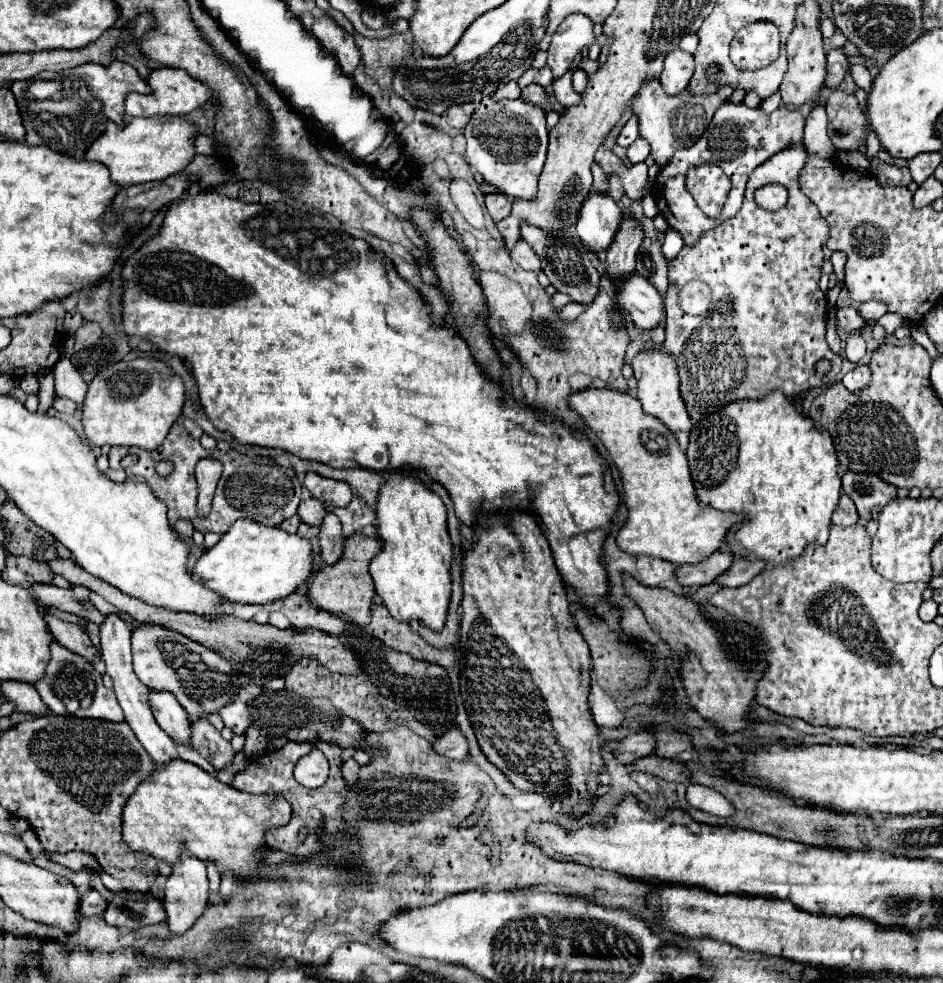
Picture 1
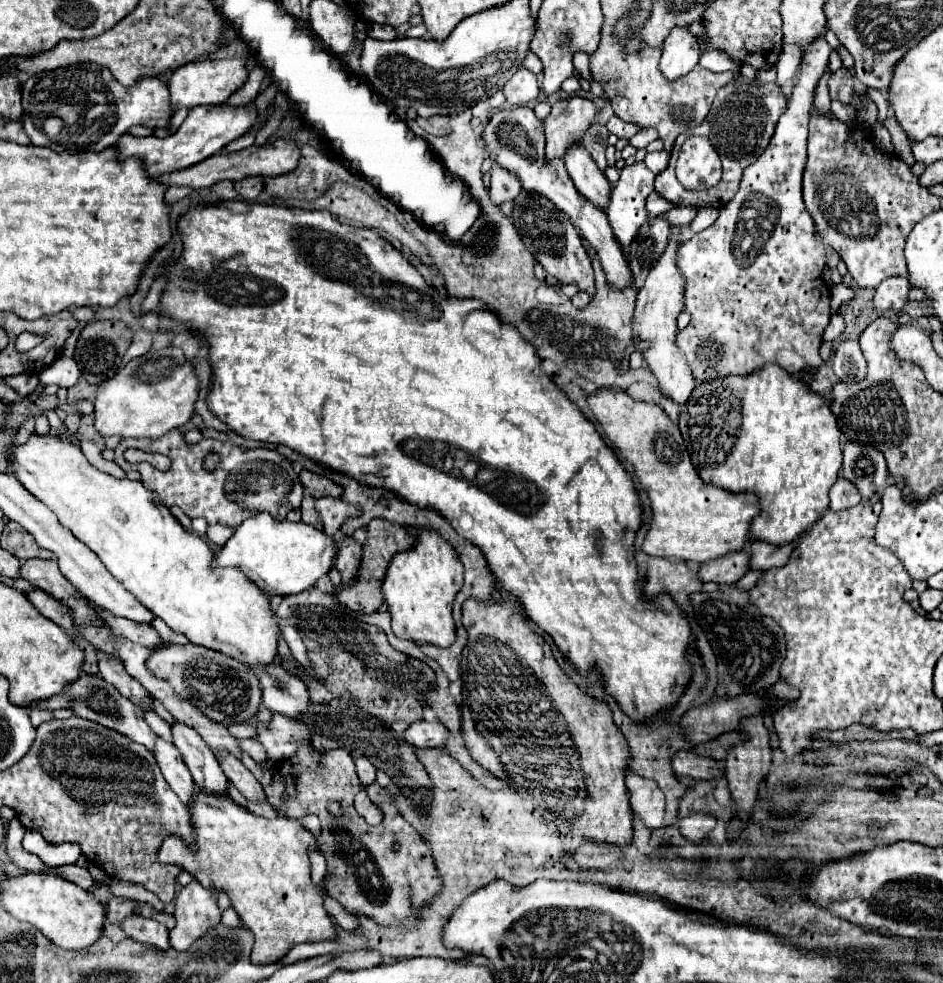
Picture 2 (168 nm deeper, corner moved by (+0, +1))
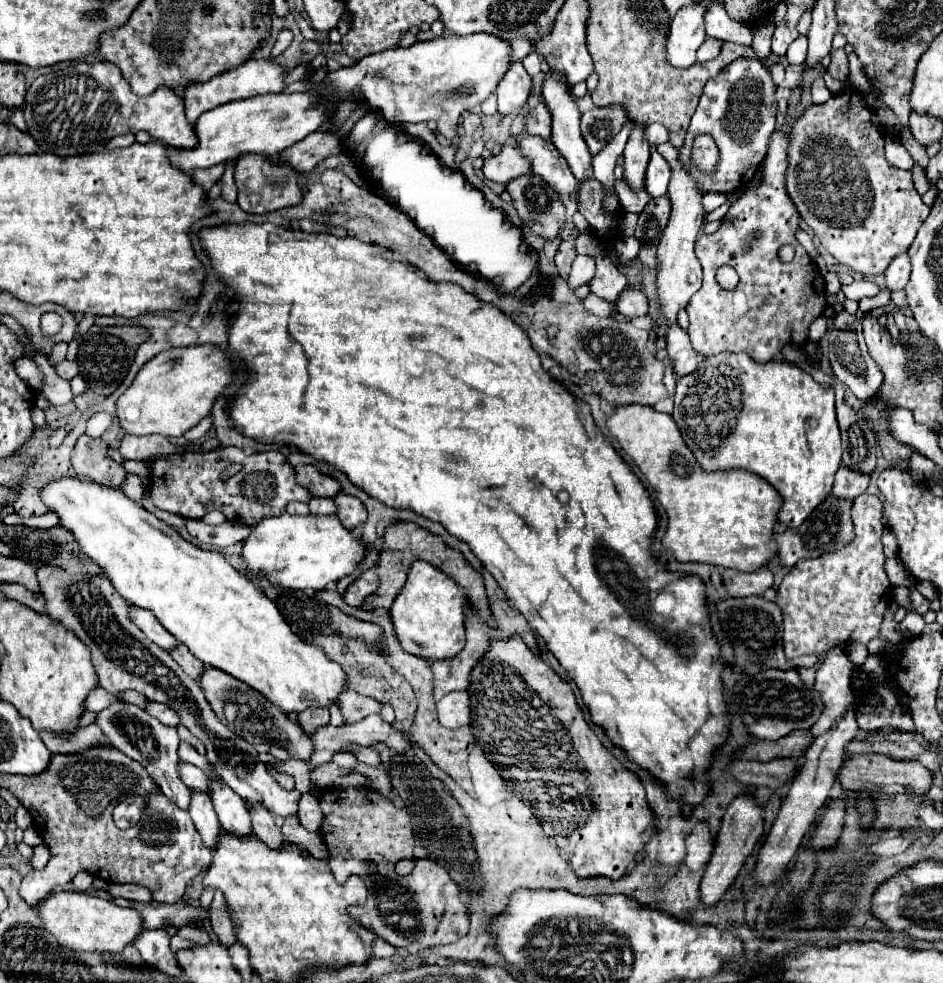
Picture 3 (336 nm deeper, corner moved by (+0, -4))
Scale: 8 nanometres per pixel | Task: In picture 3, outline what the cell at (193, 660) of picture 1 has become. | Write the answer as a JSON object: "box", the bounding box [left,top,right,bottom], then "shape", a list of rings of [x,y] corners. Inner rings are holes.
{"box":[197,666,313,760],"shape":[[[205,666],[197,682],[199,682],[211,710],[215,712],[215,716],[229,730],[235,730],[235,734],[243,736],[245,742],[251,742],[251,744],[269,742],[269,744],[285,746],[289,750],[291,758],[295,758],[295,760],[307,760],[309,754],[313,752],[313,744],[307,738],[307,734],[303,732],[303,728],[299,724],[289,722],[285,718],[285,714],[275,704],[271,704],[263,694],[253,690],[245,682],[241,682],[241,680],[233,678],[231,674],[223,672],[223,670],[217,670],[213,666]]]}

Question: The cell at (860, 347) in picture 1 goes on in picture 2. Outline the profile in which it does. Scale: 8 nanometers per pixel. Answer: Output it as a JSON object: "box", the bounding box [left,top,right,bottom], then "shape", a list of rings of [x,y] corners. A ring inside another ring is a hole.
{"box":[821,315,845,341],"shape":[[[833,315],[831,321],[829,321],[829,327],[823,331],[821,339],[823,339],[823,341],[835,341],[835,339],[843,333],[843,329],[845,329],[843,317],[841,317],[841,315]]]}

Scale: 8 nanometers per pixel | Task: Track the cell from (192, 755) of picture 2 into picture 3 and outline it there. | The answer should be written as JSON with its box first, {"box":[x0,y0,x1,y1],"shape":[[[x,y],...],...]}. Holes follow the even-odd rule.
{"box":[207,770,251,834],"shape":[[[211,770],[211,778],[207,778],[209,784],[209,796],[213,802],[213,808],[219,816],[221,828],[231,834],[251,834],[251,818],[247,812],[247,804],[243,798],[239,798],[217,774]]]}

